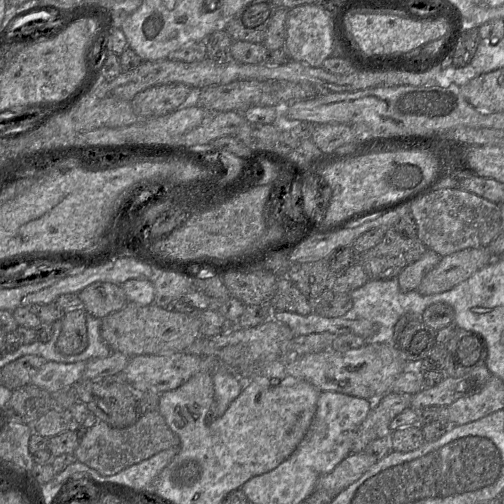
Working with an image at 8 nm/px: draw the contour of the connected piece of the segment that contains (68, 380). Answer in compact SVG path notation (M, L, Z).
M46 361L31 383L48 391L51 394L72 387L83 379L83 373L88 361L60 362Z

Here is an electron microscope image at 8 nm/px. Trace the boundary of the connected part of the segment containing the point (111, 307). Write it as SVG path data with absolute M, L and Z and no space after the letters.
M95 282L79 294L86 312L99 318L119 311L128 304L128 296L120 284Z

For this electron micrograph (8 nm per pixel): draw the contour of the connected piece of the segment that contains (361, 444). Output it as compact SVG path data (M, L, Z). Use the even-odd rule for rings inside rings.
M390 391L375 400L372 409L358 429L351 453L363 452L372 441L392 433L391 423L393 419L405 409L411 407L411 400L412 394L393 391Z

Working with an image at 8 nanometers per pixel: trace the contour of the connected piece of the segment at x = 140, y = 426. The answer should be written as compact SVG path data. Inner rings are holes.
M156 407L126 427L115 427L100 420L81 438L75 458L102 472L118 472L156 451L179 446L178 435L167 424L160 407Z

